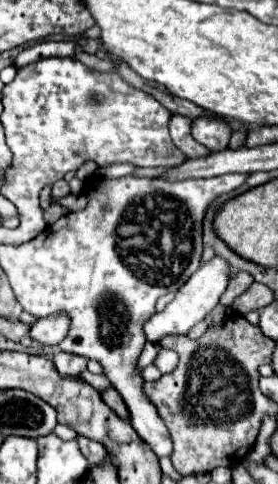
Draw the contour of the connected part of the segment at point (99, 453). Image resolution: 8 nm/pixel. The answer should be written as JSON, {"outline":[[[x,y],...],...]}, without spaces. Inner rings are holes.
{"outline":[[[81,435],[77,437],[77,443],[79,443],[79,449],[81,449],[81,453],[85,455],[85,459],[89,461],[91,467],[99,467],[101,463],[105,463],[107,451],[105,451],[105,447],[101,443],[91,441],[87,437],[81,437]]]}

